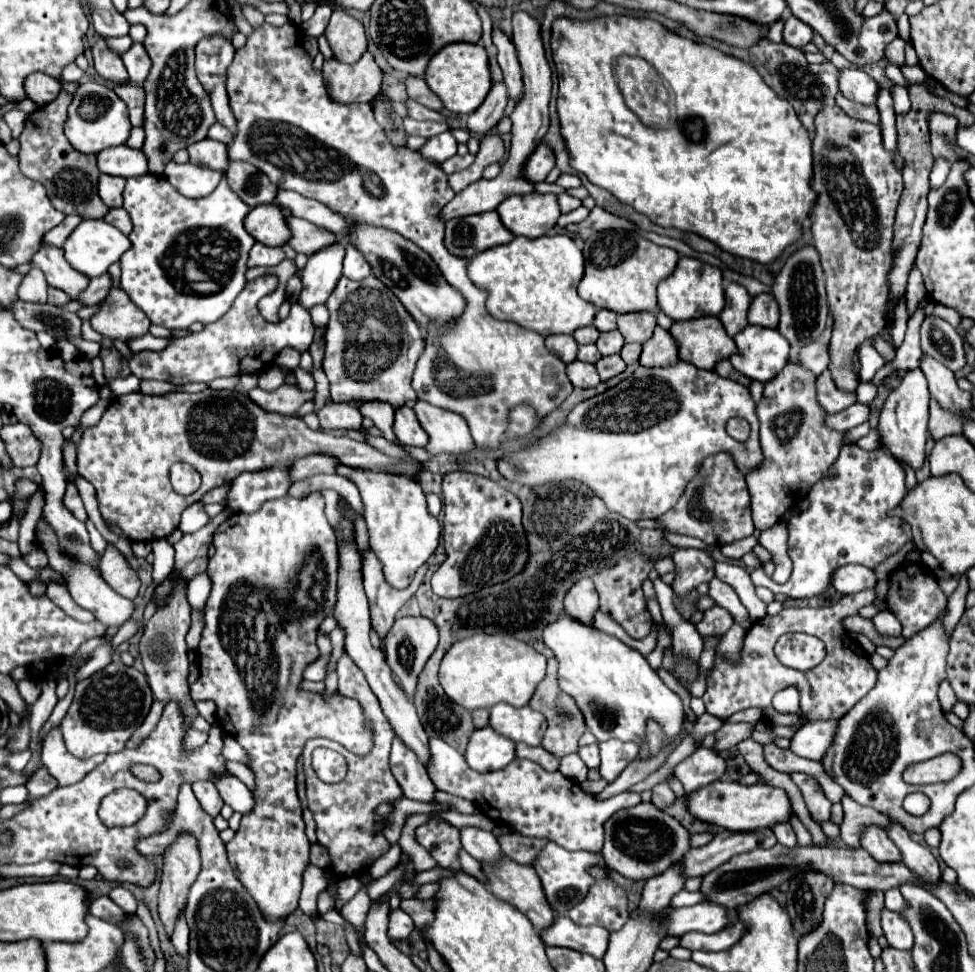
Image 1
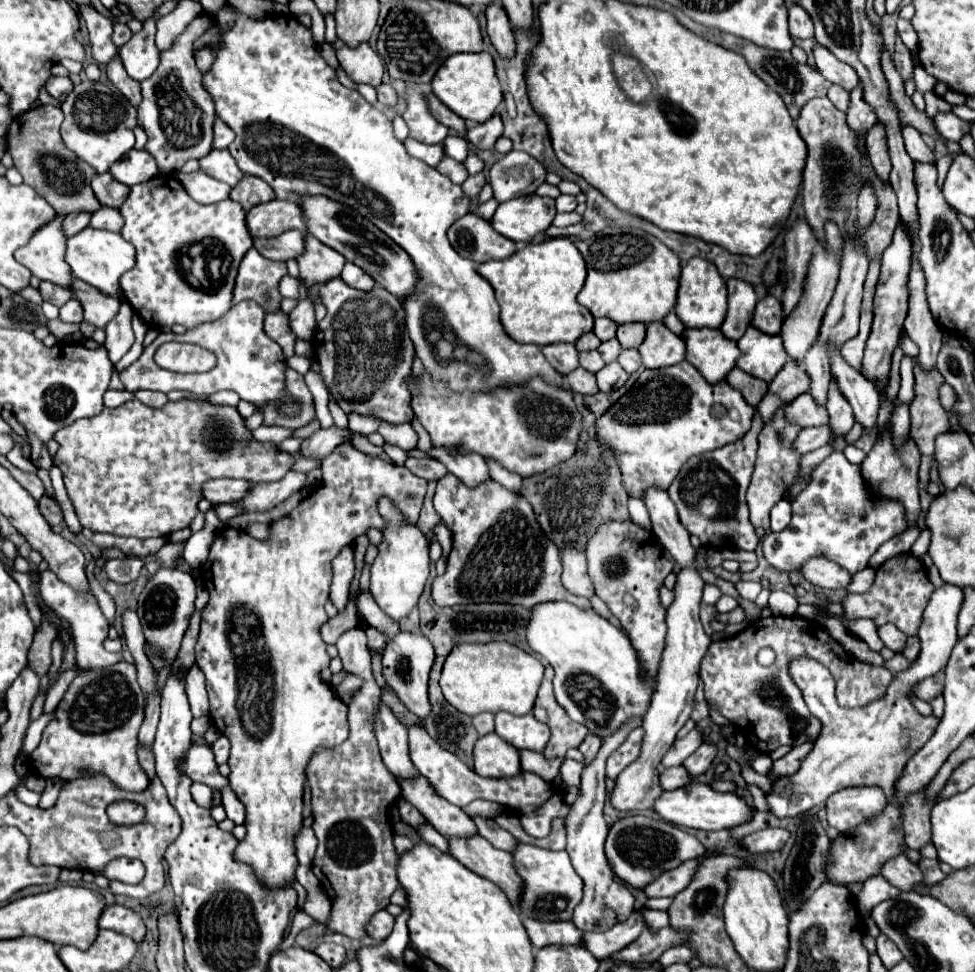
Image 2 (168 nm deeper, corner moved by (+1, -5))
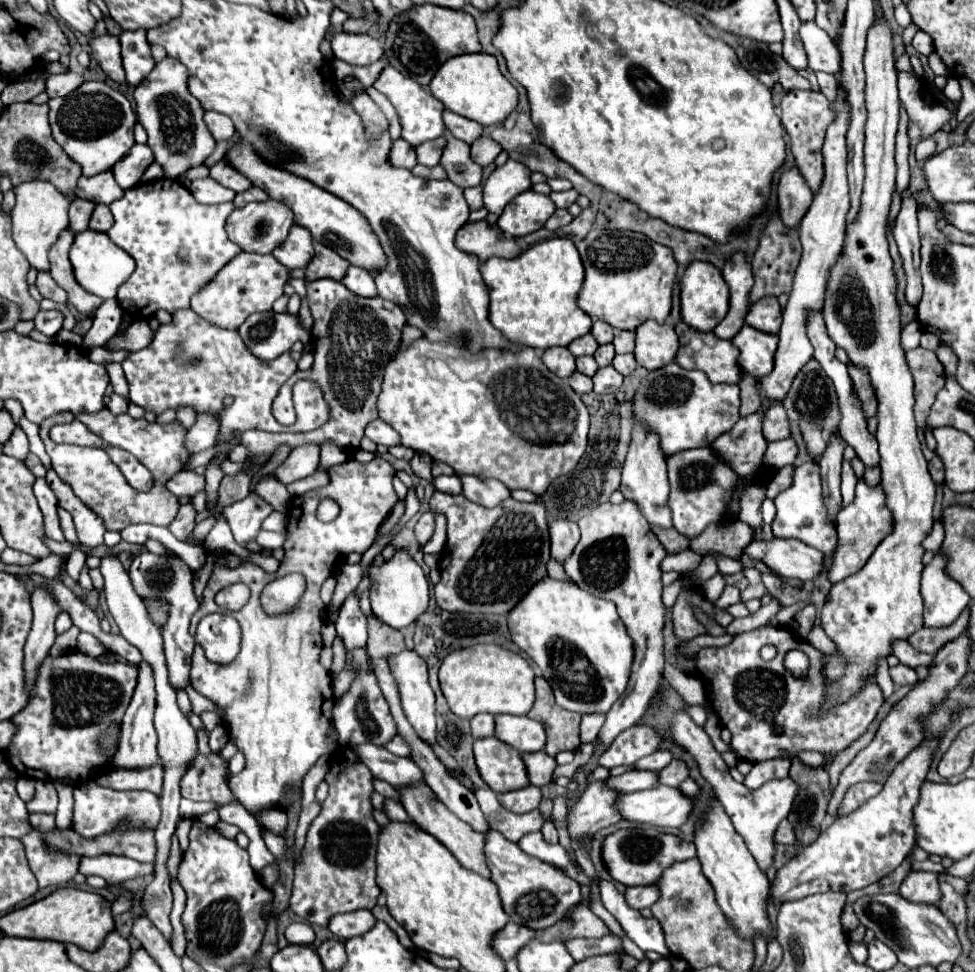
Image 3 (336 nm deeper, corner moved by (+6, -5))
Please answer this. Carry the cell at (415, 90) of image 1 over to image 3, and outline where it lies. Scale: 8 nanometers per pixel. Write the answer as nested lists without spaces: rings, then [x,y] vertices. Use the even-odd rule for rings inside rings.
[[[444,110],[442,116],[444,116],[446,130],[458,140],[464,140],[464,142],[472,144],[482,134],[482,126],[478,122],[472,122],[468,118],[464,118],[464,116],[458,116],[458,114],[450,112],[450,110]]]

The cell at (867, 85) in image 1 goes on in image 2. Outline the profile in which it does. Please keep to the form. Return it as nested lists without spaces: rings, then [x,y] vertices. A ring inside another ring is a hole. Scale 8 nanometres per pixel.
[[[815,44],[815,46],[813,46],[813,56],[815,56],[815,66],[817,66],[817,70],[819,70],[829,82],[843,86],[845,90],[851,90],[851,88],[859,82],[857,72],[855,72],[849,64],[841,62],[839,58],[835,58],[833,52],[827,50],[827,48],[823,48],[821,44]]]

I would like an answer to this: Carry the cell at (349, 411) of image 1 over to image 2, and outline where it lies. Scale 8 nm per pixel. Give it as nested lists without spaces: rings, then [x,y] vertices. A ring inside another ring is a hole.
[[[337,426],[323,430],[319,428],[313,436],[305,438],[301,442],[299,454],[305,458],[315,458],[315,460],[323,460],[325,456],[329,456],[341,442],[349,442],[351,434],[347,430],[341,430]]]

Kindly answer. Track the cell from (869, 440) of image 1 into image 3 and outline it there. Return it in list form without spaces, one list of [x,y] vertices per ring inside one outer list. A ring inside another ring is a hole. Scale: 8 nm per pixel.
[[[850,462],[842,464],[842,504],[848,504],[850,500],[854,500],[854,484],[856,484],[856,474],[852,470]]]

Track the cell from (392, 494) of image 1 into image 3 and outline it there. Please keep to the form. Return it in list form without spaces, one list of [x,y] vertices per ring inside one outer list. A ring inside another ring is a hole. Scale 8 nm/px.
[[[400,548],[390,560],[384,560],[380,566],[370,566],[370,602],[372,612],[392,628],[404,628],[414,622],[428,608],[428,580],[418,566],[418,562]]]

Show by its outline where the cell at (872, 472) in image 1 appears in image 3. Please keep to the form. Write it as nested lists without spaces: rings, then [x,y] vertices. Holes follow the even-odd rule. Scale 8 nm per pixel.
[[[808,462],[796,468],[794,474],[794,484],[780,492],[774,500],[776,504],[776,518],[772,522],[772,532],[774,538],[796,538],[806,542],[808,546],[818,548],[824,554],[834,554],[838,548],[838,532],[836,532],[836,524],[834,520],[830,520],[828,516],[828,508],[824,504],[822,498],[822,476],[820,476],[820,468],[816,462]]]

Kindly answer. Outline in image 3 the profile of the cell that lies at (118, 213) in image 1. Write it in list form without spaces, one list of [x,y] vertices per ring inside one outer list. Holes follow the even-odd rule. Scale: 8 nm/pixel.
[[[96,204],[96,210],[90,218],[90,228],[98,232],[108,232],[114,224],[114,216],[106,204]]]

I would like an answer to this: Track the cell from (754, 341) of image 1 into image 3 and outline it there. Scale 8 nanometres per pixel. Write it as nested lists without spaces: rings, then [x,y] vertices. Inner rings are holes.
[[[744,324],[742,330],[732,338],[732,344],[740,350],[738,364],[744,374],[760,378],[772,372],[774,352],[778,344],[778,338],[774,334],[758,332],[748,324]],[[752,370],[762,370],[762,372],[752,372]]]

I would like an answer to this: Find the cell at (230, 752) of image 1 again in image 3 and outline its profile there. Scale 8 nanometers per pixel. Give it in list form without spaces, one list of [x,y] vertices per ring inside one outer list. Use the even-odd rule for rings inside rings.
[[[216,726],[212,732],[210,732],[210,748],[212,752],[220,752],[224,748],[224,744],[228,742],[228,736],[226,736],[226,728],[222,726]]]

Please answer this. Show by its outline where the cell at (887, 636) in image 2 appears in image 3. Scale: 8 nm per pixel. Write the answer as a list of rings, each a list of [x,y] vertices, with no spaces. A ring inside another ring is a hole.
[[[894,640],[892,642],[892,654],[906,666],[916,668],[916,666],[928,666],[932,662],[932,654],[922,654],[914,650],[906,640]]]

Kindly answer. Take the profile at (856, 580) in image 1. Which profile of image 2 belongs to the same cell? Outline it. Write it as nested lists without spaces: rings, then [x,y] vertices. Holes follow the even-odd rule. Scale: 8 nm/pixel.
[[[823,558],[807,560],[807,564],[799,568],[799,574],[803,574],[805,580],[809,580],[813,586],[819,586],[819,588],[843,588],[845,590],[847,584],[851,582],[851,574],[847,570]]]

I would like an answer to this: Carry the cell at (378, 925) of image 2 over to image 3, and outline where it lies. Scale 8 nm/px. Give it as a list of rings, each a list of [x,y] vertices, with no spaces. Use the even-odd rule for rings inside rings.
[[[356,910],[356,912],[350,912],[350,914],[334,916],[334,920],[330,920],[328,928],[336,936],[348,940],[348,938],[354,938],[354,936],[360,936],[360,934],[372,930],[374,924],[376,924],[376,918],[370,910]]]

